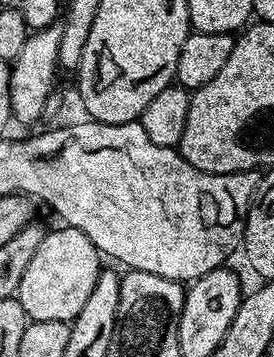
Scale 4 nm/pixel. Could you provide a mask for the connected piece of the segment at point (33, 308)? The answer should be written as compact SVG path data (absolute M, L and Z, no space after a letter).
M59 226L56 232L48 234L43 239L43 244L37 246L35 260L29 262L29 270L25 270L19 283L17 299L27 310L28 317L36 320L74 320L77 314L81 314L81 306L85 306L89 294L93 294L93 286L97 286L97 278L101 271L99 260L101 261L100 252L91 245L87 236L81 234L81 230Z

